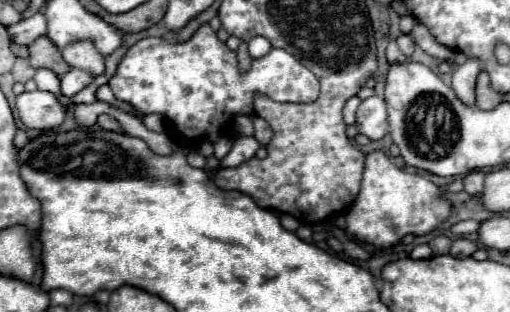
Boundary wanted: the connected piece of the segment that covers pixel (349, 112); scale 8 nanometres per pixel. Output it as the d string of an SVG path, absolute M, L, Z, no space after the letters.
M354 96L346 103L346 107L344 107L344 122L346 125L355 124L355 113L360 103L361 99L357 96Z

